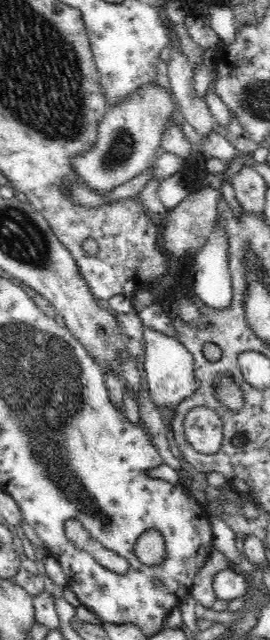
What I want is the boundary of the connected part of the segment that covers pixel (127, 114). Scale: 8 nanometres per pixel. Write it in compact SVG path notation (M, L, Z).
M155 82L145 83L110 108L98 129L97 143L71 163L86 187L109 193L150 168L161 153L161 136L175 112L171 94Z

